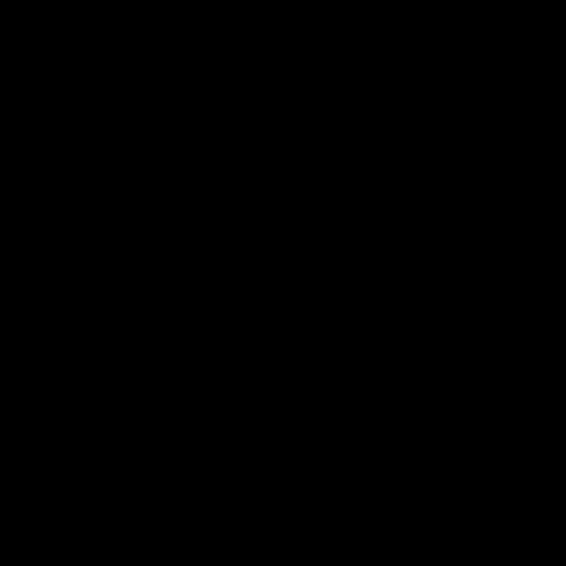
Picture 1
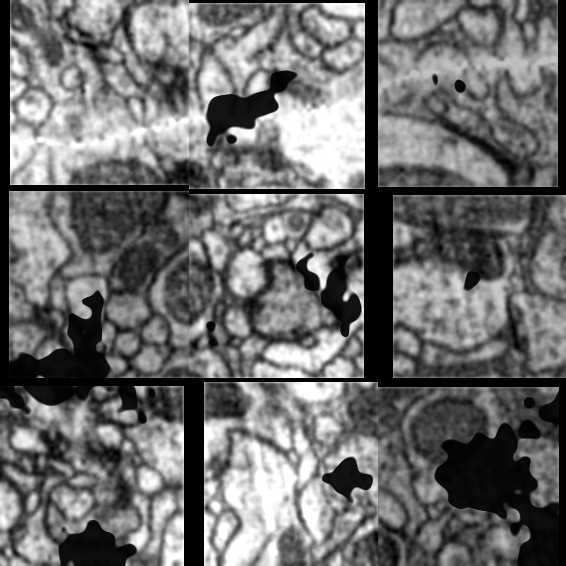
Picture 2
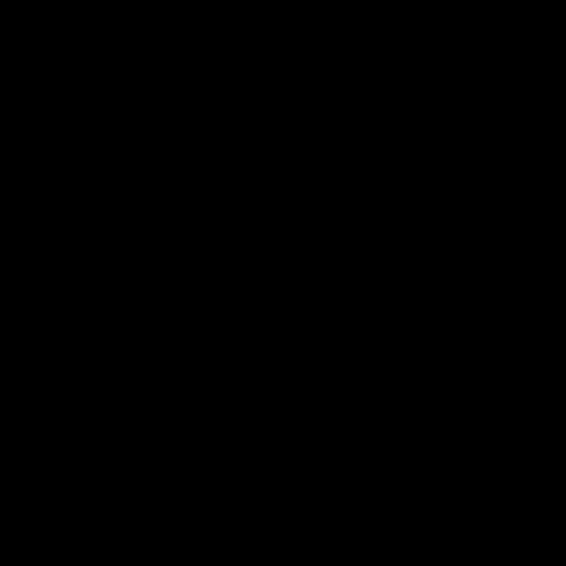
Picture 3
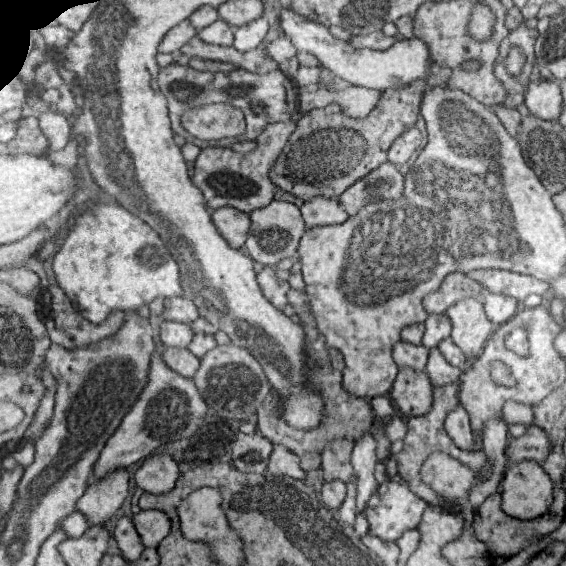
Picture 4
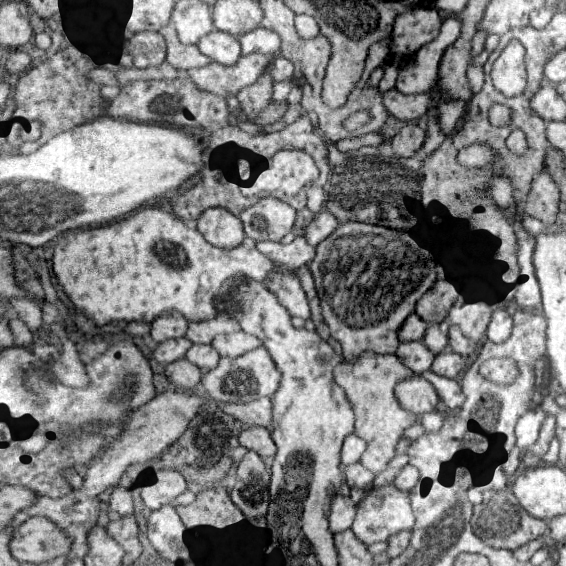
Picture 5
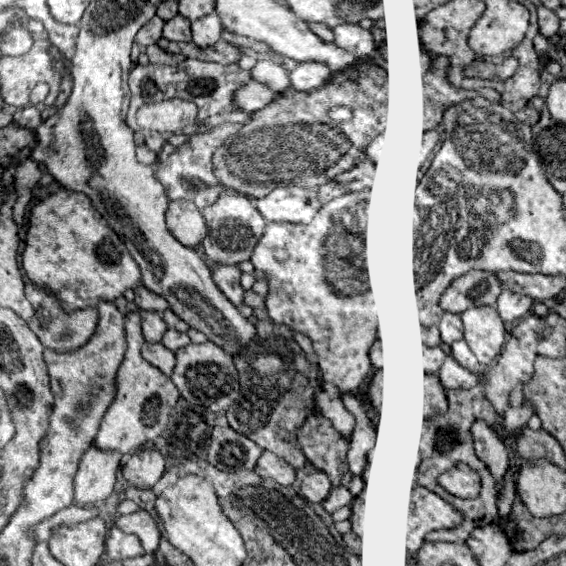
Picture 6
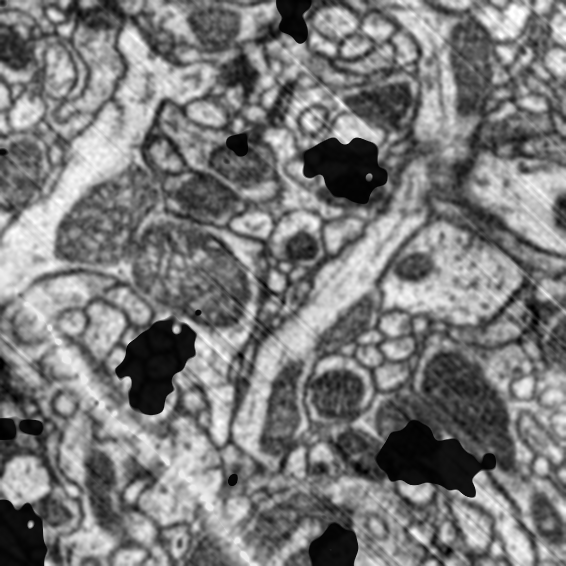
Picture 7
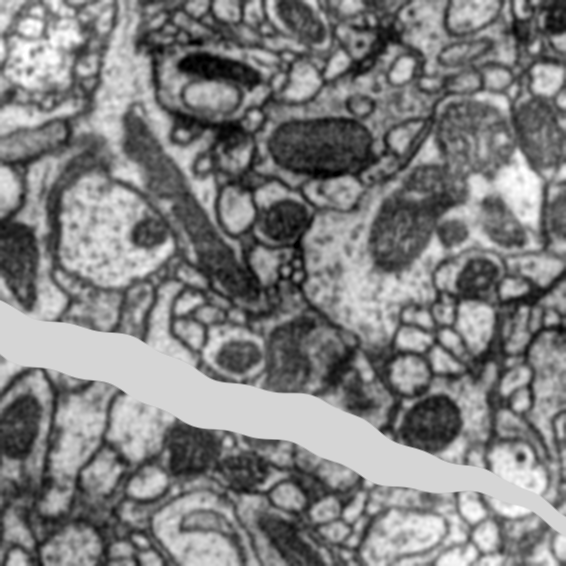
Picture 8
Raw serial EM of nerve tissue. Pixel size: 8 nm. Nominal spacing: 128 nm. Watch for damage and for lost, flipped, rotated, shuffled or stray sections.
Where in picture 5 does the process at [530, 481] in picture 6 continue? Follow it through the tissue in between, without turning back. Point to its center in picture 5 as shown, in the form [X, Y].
[544, 491]

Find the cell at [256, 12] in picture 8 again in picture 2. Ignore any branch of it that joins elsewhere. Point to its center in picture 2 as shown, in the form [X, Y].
[310, 48]

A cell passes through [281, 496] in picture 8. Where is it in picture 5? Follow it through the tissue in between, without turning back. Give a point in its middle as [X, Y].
[259, 439]

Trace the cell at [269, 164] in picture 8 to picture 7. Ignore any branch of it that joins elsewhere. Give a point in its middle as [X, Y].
[244, 166]

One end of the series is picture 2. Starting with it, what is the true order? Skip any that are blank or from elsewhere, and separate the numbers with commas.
2, 5, 7, 4, 6, 8

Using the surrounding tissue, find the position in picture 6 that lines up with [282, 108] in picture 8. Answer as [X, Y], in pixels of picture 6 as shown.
[233, 117]

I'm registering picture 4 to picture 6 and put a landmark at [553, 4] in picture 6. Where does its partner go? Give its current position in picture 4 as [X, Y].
[526, 2]

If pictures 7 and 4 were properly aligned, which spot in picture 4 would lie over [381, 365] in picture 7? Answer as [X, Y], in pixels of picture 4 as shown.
[192, 356]

